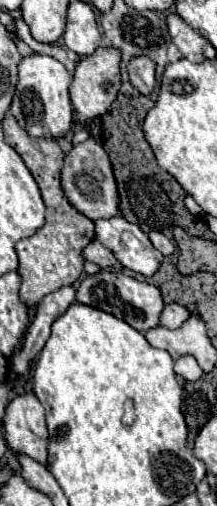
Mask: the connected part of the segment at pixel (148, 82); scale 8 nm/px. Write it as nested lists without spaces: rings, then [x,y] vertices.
[[[133,57],[129,67],[129,79],[131,79],[131,85],[141,93],[141,95],[149,95],[155,85],[157,85],[157,79],[155,79],[155,63],[149,59],[149,57]]]

